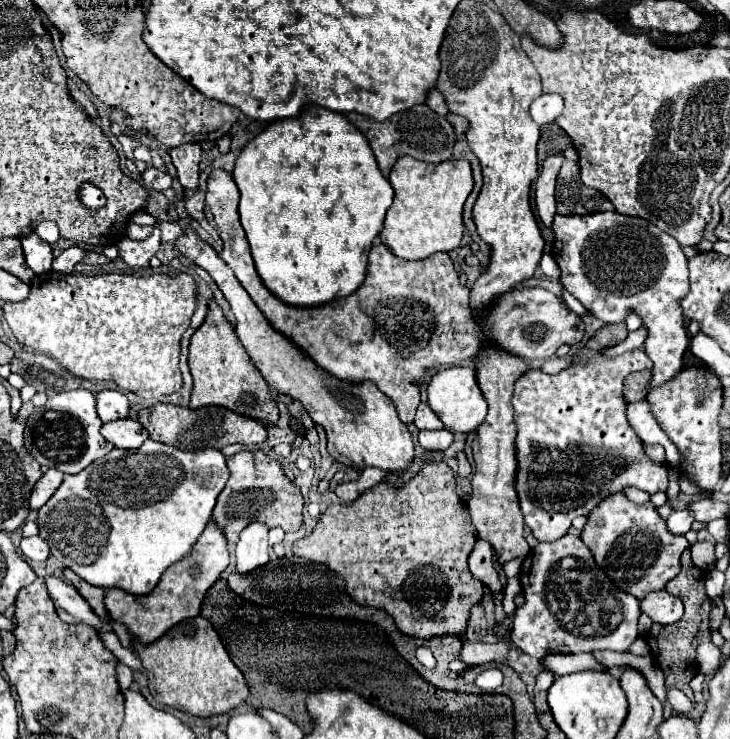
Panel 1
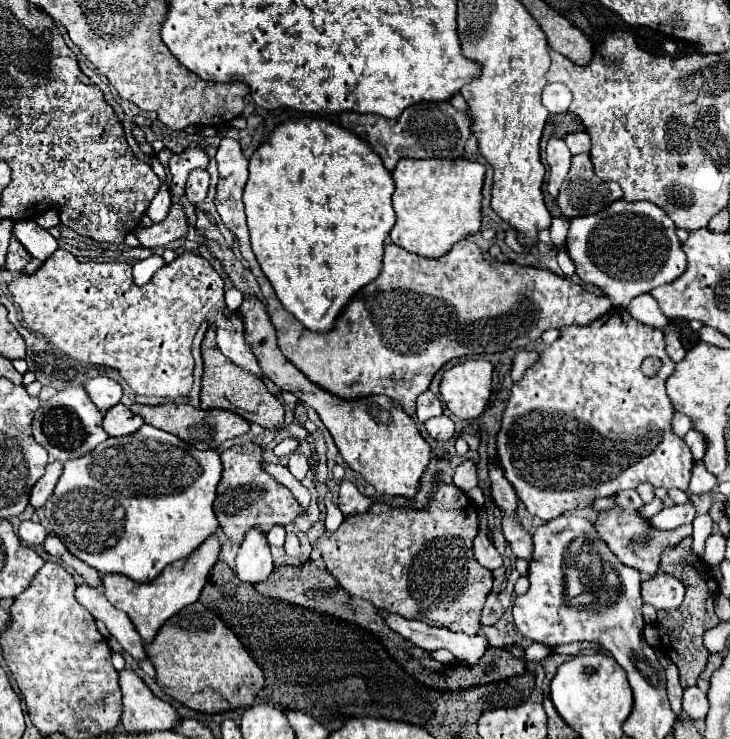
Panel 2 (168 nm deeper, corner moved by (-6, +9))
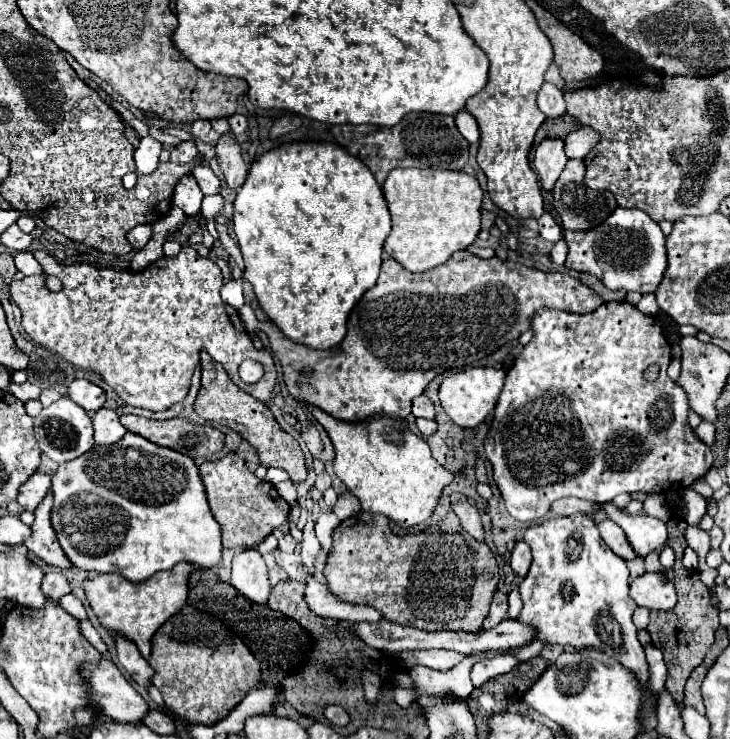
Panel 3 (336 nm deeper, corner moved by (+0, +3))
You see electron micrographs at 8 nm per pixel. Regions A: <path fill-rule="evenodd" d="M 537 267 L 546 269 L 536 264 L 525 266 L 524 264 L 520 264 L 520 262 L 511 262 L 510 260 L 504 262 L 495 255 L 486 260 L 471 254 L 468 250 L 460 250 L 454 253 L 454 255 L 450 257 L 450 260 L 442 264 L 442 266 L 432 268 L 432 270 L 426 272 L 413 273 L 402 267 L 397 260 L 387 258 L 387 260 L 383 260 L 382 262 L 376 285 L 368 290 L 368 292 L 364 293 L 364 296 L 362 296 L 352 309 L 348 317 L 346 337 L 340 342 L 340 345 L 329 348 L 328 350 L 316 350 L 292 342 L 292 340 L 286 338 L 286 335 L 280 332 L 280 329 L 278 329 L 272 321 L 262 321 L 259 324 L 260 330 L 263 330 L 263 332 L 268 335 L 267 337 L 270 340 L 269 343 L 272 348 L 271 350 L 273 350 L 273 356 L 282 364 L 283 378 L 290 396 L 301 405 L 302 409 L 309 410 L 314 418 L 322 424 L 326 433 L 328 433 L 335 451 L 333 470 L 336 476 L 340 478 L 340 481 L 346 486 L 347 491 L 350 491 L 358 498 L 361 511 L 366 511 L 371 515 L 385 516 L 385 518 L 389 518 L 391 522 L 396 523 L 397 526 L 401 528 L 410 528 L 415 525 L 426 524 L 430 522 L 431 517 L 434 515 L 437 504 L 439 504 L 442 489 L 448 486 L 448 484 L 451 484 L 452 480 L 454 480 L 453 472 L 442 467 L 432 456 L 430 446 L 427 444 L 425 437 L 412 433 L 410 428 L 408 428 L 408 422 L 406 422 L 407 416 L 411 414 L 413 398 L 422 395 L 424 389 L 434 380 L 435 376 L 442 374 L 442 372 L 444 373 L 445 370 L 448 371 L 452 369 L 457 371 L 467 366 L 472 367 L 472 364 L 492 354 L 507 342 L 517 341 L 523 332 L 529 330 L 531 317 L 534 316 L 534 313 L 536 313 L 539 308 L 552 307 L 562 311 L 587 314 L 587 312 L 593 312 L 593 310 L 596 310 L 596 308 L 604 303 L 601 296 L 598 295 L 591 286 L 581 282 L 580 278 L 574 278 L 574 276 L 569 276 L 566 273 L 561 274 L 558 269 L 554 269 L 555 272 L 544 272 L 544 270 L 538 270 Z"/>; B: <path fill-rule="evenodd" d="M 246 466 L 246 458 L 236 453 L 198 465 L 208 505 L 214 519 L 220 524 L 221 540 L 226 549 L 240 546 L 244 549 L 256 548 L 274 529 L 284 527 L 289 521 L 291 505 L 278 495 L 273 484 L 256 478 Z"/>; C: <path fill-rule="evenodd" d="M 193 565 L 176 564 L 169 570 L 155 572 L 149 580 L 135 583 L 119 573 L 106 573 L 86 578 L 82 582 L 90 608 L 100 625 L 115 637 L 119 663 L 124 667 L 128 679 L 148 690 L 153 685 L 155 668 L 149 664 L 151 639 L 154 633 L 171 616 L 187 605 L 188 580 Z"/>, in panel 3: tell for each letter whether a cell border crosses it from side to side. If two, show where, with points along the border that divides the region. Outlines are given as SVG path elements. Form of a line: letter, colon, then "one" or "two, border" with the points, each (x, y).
A: two, border (307, 409), (314, 405), (340, 420), (353, 422), (378, 413), (394, 414), (405, 419)
B: one
C: two, border (114, 636), (119, 634), (129, 639), (137, 647), (139, 653), (148, 661)

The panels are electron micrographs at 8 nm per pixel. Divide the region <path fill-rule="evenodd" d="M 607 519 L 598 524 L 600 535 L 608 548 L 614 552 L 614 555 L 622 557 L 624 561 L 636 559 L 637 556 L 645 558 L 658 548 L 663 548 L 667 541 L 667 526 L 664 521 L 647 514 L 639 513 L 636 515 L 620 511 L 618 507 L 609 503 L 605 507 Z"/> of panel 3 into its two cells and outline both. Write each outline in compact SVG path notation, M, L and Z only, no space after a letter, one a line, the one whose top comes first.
M611 503L605 507L605 514L624 530L635 555L645 558L653 550L665 547L667 526L664 521L643 513L628 514Z
M606 519L597 526L604 543L614 552L614 555L622 557L624 561L636 559L637 555L635 555L634 550L628 544L625 532L619 524L616 524L611 519Z

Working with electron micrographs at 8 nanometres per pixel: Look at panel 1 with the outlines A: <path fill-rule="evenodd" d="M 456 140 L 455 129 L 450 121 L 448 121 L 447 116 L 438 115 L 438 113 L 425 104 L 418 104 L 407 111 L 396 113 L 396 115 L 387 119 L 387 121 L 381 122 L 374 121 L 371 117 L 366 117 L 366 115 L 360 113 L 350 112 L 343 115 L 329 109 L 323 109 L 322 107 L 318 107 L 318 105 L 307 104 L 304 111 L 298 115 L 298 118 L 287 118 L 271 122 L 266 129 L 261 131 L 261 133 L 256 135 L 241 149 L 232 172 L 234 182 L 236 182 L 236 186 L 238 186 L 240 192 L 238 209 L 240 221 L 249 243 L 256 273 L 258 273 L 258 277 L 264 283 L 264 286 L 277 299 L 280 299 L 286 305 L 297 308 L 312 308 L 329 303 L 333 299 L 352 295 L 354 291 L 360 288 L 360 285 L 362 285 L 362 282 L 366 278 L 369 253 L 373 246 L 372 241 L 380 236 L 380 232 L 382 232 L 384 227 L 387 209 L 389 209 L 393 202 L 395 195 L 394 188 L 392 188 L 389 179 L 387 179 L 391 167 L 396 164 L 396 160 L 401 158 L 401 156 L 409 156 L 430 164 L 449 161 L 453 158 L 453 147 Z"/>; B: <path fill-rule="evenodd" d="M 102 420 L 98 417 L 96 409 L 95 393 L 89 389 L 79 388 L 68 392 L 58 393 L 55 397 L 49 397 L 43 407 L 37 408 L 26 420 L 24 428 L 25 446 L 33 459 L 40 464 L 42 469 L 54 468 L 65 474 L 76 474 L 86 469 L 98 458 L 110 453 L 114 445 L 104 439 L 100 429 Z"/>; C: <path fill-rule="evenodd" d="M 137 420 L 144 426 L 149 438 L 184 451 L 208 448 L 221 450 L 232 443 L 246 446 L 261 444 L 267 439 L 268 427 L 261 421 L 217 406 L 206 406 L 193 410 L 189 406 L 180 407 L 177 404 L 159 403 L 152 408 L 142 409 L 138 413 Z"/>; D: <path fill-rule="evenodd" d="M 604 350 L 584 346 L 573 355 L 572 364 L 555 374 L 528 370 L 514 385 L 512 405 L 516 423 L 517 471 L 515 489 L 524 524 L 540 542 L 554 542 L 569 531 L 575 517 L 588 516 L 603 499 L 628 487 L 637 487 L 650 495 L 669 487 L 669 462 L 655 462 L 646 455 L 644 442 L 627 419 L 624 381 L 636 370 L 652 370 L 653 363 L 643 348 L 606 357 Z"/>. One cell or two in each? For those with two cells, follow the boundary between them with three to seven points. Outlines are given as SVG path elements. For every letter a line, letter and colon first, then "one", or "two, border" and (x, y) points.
A: two, border (344, 116), (366, 140), (377, 166), (386, 176)
B: one
C: one
D: one

